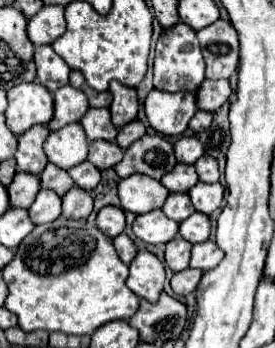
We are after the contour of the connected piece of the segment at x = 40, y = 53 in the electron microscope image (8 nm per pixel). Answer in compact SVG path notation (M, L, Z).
M51 46L35 48L35 64L37 64L37 82L43 84L49 92L55 92L69 82L71 68Z

